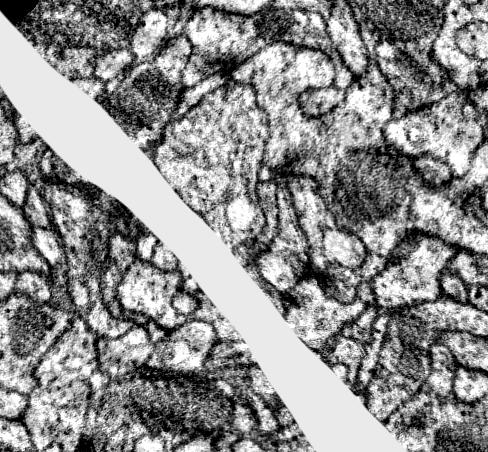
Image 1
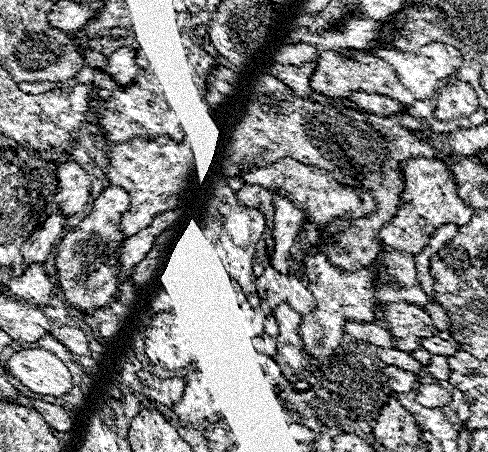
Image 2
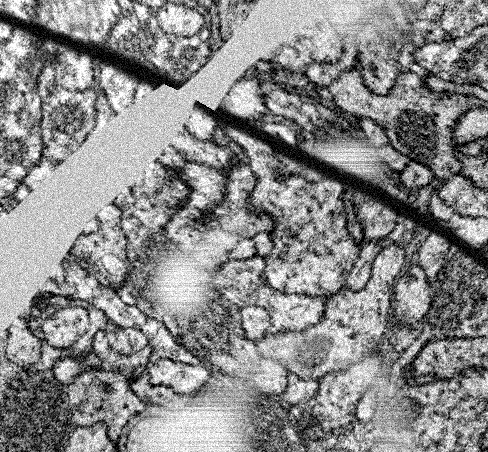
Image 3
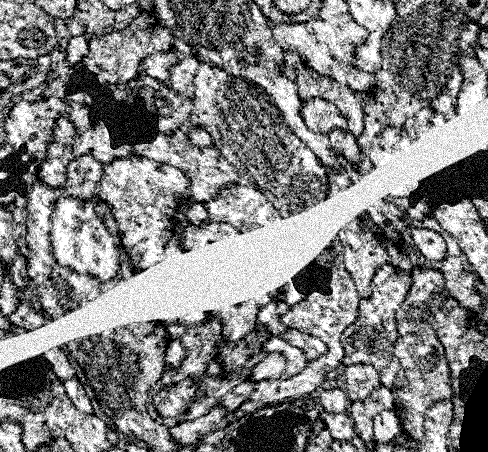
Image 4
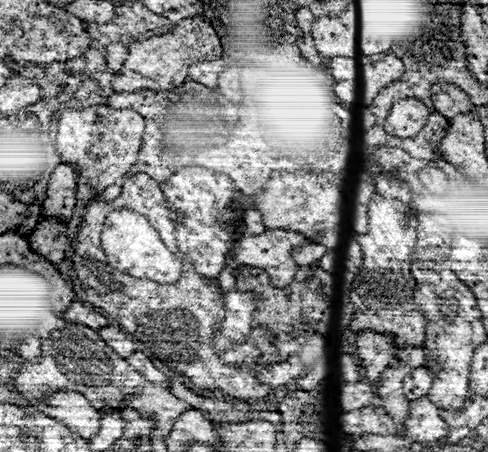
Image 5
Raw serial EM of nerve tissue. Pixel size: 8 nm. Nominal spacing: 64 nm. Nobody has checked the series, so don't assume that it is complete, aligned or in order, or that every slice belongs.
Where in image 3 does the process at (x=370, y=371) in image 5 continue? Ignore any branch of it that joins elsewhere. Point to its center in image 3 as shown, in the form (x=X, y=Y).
(x=74, y=70)

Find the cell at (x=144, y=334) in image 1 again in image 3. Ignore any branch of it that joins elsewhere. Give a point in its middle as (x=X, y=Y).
(x=244, y=101)

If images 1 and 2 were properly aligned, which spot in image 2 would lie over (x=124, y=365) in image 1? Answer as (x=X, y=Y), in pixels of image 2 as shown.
(x=213, y=413)

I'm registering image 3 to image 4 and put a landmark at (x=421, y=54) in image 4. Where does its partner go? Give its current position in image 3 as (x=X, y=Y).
(x=38, y=414)

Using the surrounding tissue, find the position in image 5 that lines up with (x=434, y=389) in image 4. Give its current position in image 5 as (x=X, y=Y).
(x=467, y=332)

